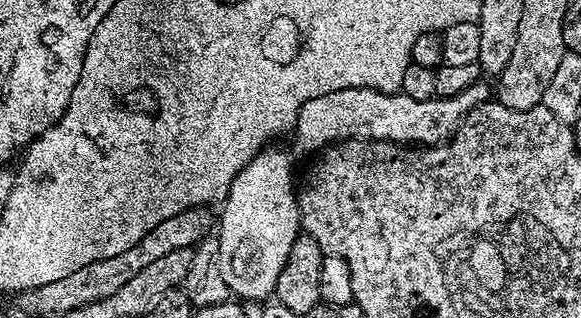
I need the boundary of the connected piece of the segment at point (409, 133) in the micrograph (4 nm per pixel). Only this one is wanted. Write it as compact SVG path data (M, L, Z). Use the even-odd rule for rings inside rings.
M477 82L449 98L434 97L425 101L402 93L381 93L368 87L337 89L333 93L313 97L313 101L305 101L294 127L305 127L305 131L311 131L311 153L322 152L349 139L436 146L450 139L465 116L490 98L489 87L485 83Z

